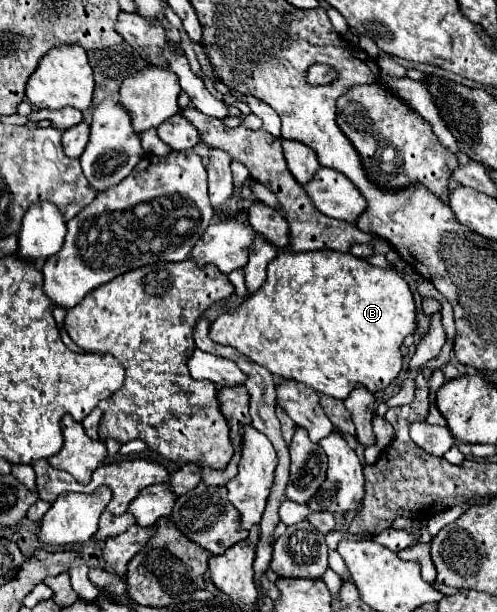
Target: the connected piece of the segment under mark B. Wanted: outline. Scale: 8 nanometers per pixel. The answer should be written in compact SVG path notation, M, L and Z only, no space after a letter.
M315 250L315 252L279 252L275 256L275 260L271 260L271 264L267 266L267 278L263 282L263 288L259 288L255 294L251 294L243 304L239 304L235 310L223 312L209 329L209 338L213 342L219 344L227 344L237 348L241 354L249 356L253 362L257 362L259 366L267 368L271 374L281 376L281 378L291 378L297 382L303 382L307 386L311 386L313 390L317 390L319 394L327 394L339 400L345 400L349 396L349 392L357 386L363 384L365 388L369 388L371 392L379 392L385 390L389 386L389 382L393 382L399 372L403 370L403 358L401 358L401 344L403 338L407 334L413 334L415 330L415 302L413 302L413 294L407 286L407 282L399 276L399 272L395 270L381 270L377 266L371 266L367 260L355 258L349 252L335 252L335 250Z

